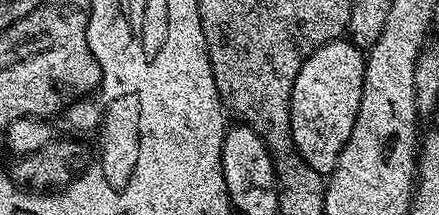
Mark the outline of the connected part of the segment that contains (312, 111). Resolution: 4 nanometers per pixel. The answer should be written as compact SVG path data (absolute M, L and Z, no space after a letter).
M348 38L333 40L322 48L316 48L305 59L295 78L291 94L291 134L299 154L305 159L307 166L311 166L311 170L322 174L332 173L335 162L339 162L343 146L347 146L347 138L351 138L351 126L355 126L355 118L359 114L359 102L363 98L365 57L366 53L352 40Z

